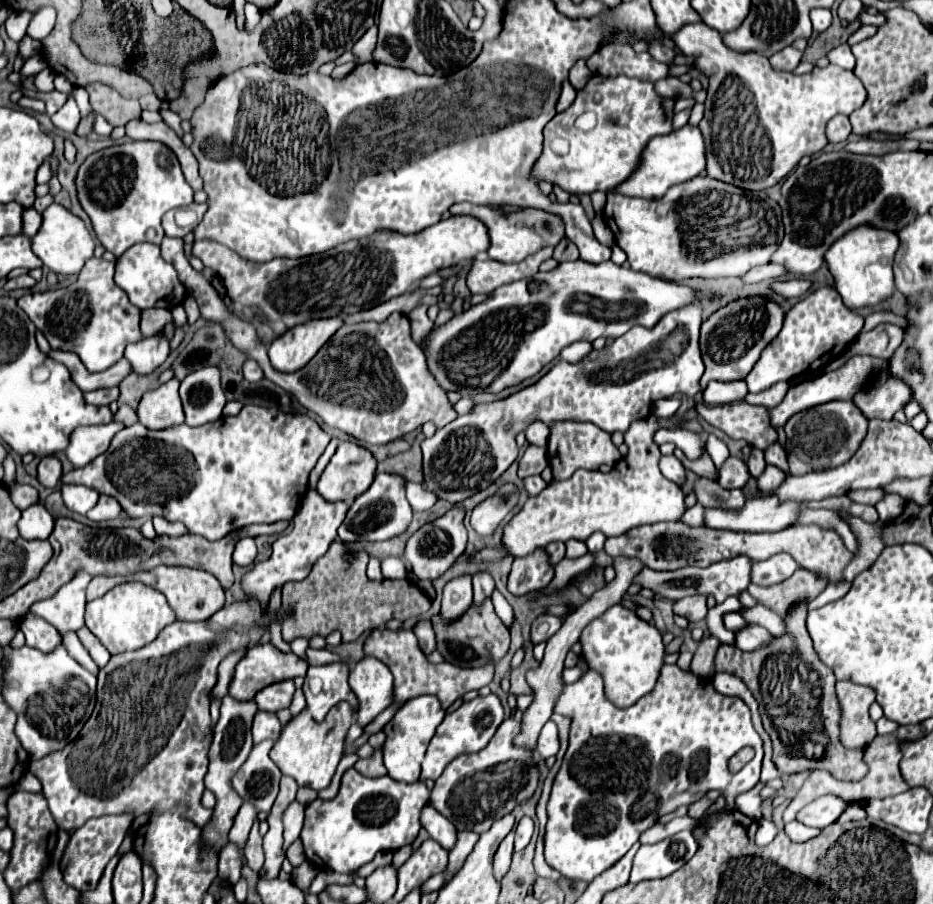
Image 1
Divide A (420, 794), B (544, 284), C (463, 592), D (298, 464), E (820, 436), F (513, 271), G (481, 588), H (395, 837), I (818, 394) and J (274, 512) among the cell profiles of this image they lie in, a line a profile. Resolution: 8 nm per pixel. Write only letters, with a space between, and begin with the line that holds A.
A H
B
C
D J
E
F
G
I

